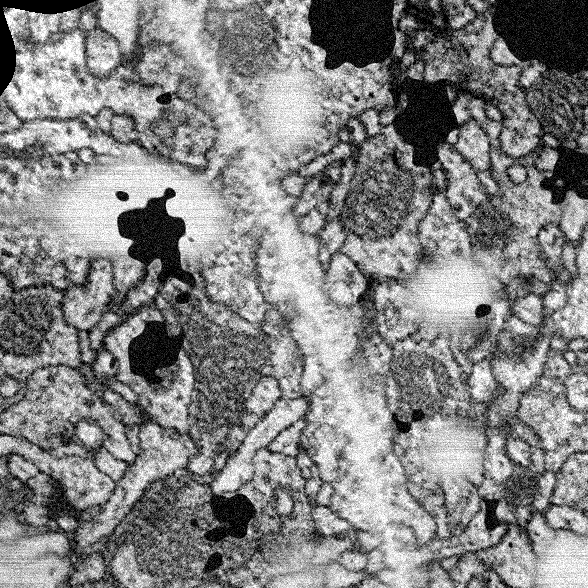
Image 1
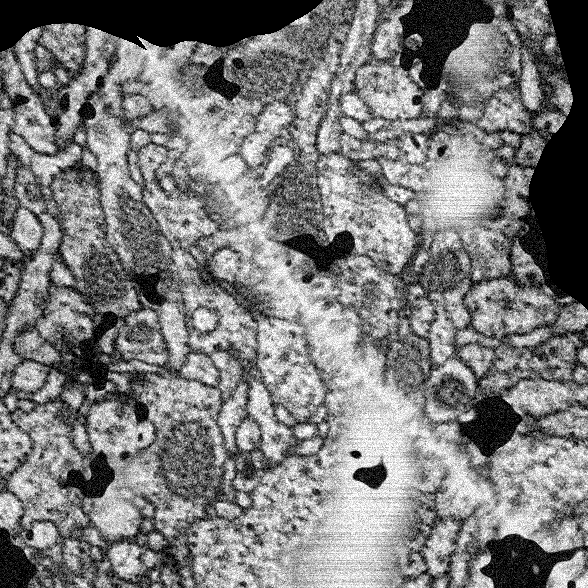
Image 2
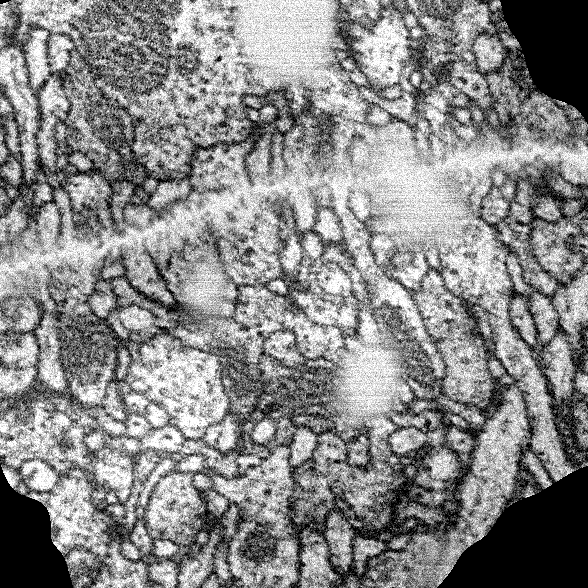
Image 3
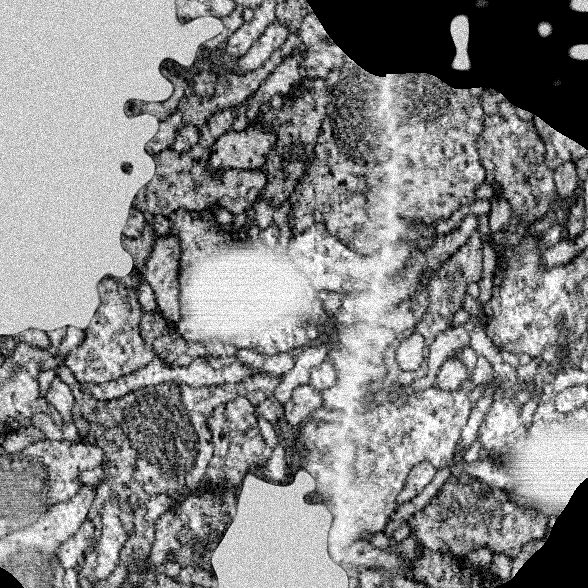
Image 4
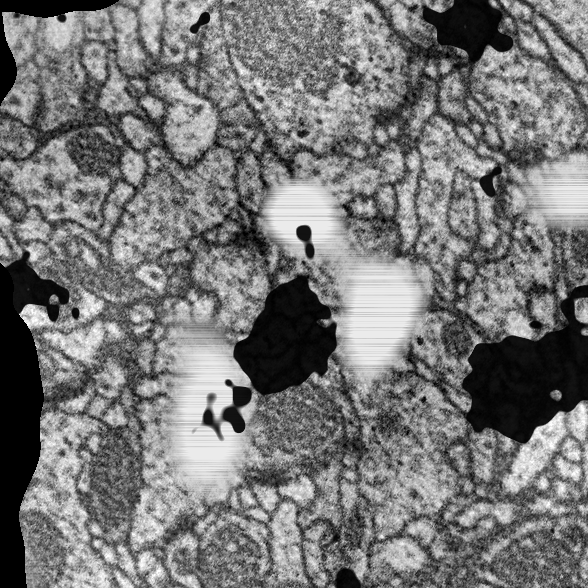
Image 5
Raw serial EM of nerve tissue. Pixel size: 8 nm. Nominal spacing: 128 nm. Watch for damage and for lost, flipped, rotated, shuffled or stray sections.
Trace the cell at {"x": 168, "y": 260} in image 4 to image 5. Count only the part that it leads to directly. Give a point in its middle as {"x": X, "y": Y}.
{"x": 204, "y": 306}

